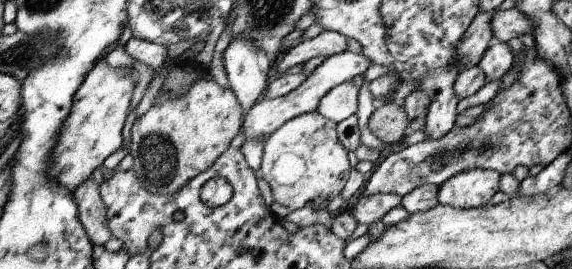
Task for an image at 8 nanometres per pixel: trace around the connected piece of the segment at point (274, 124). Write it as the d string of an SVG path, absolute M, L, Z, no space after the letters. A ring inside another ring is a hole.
M348 50L328 56L304 78L304 81L297 88L292 89L286 95L270 99L264 97L262 101L250 106L243 114L241 131L245 135L245 141L258 139L262 141L262 135L270 135L276 128L279 128L286 120L298 117L299 115L316 111L320 98L334 86L342 82L350 82L352 77L363 75L371 62L364 54L352 53Z

